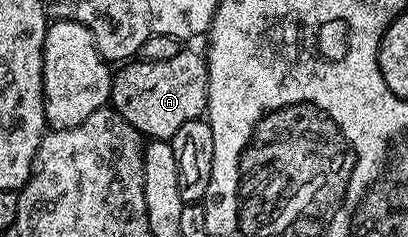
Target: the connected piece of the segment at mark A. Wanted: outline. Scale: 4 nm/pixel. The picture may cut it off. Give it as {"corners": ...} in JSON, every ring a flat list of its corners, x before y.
{"corners":[[179,50,168,62,148,62,141,58,123,63,113,73,110,104,136,131,150,140,171,140,184,122,199,119,208,102,208,66,201,51]]}

